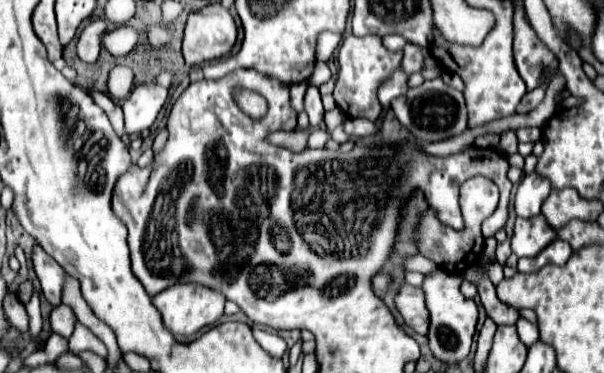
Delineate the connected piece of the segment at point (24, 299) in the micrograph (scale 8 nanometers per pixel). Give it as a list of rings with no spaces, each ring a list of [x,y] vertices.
[[[29,279],[21,281],[19,287],[17,287],[17,299],[19,299],[23,305],[27,305],[29,299],[31,299],[31,295],[33,295],[33,283],[31,283]]]

